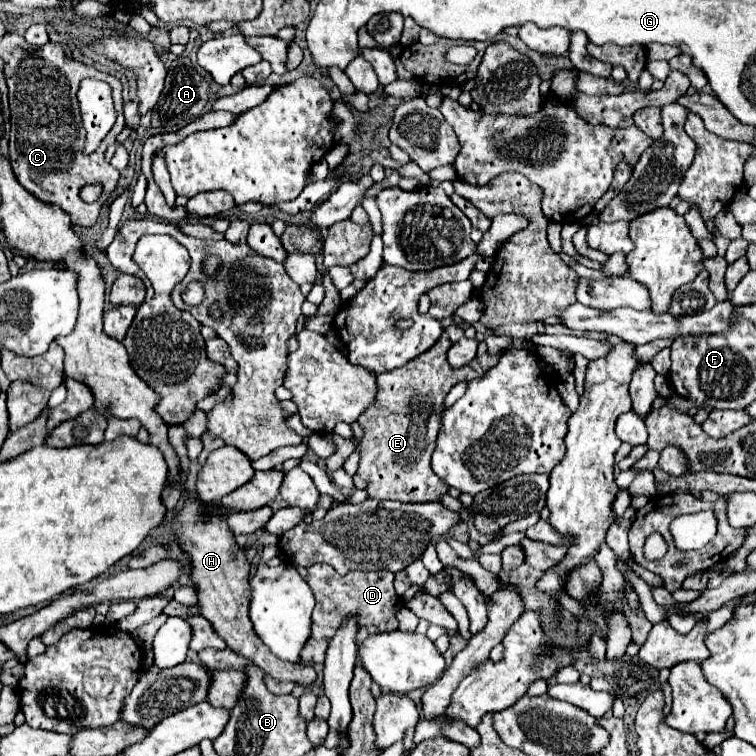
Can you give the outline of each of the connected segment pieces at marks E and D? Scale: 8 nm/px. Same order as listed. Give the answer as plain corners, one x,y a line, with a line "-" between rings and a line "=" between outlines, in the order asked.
443,331
439,343
435,343
431,351
421,353
415,361
409,361
399,369
377,375
375,401
371,409
359,415
365,435
359,441
361,463
357,471
369,483
367,491
373,499
427,503
439,501
449,489
431,469
431,453
441,427
443,399
453,385
465,379
483,377
493,365
497,365
499,355
485,353
459,369
451,369
447,363
447,349
449,337
=
311,565
307,567
305,581
313,589
317,603
311,617
311,637
299,653
299,659
303,663
323,663
329,639
335,635
335,629
339,629
343,619
351,613
357,615
359,621
357,643
363,641
363,637
369,637
371,633
392,631
398,626
394,614
401,604
400,598
395,595
391,571
351,571
347,575
339,575
335,569
331,569
331,565

